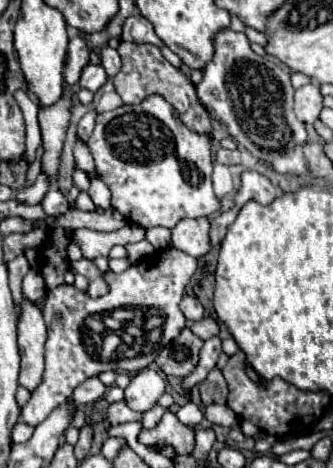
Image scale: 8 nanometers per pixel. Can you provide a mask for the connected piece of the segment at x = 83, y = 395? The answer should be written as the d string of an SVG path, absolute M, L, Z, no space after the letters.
M93 377L93 379L87 379L85 383L81 383L75 391L73 391L73 395L71 395L71 399L77 403L77 405L87 405L87 403L95 403L95 401L99 401L103 395L105 395L105 385L99 381L99 377Z

